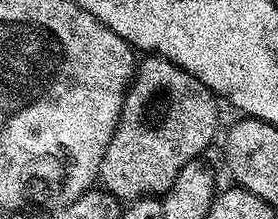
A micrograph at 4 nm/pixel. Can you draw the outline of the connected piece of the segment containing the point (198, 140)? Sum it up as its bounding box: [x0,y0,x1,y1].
[100,58,217,200]

